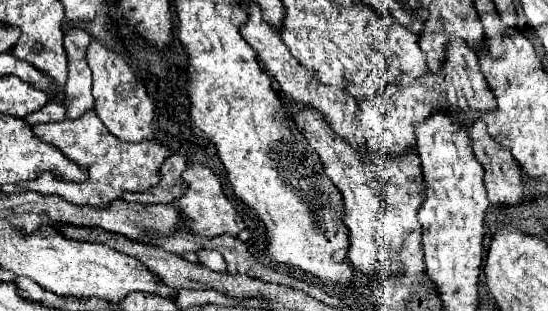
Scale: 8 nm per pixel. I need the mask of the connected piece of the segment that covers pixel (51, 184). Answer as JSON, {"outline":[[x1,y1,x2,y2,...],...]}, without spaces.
{"outline":[[87,112,77,120,63,120,63,122,51,122,51,124,37,124,33,126,33,134,39,136,39,140,53,144,59,148,69,160,73,160,77,166,85,168,89,178,85,182,67,182,55,176,55,172,43,172,33,182,23,182,21,186,31,192,39,194,57,194,65,200,71,200,73,204,111,204,119,198,119,192,143,192,159,182,159,168,163,160,171,154,167,146,159,142,139,142,129,144,117,140,105,124,99,120,95,112]]}

